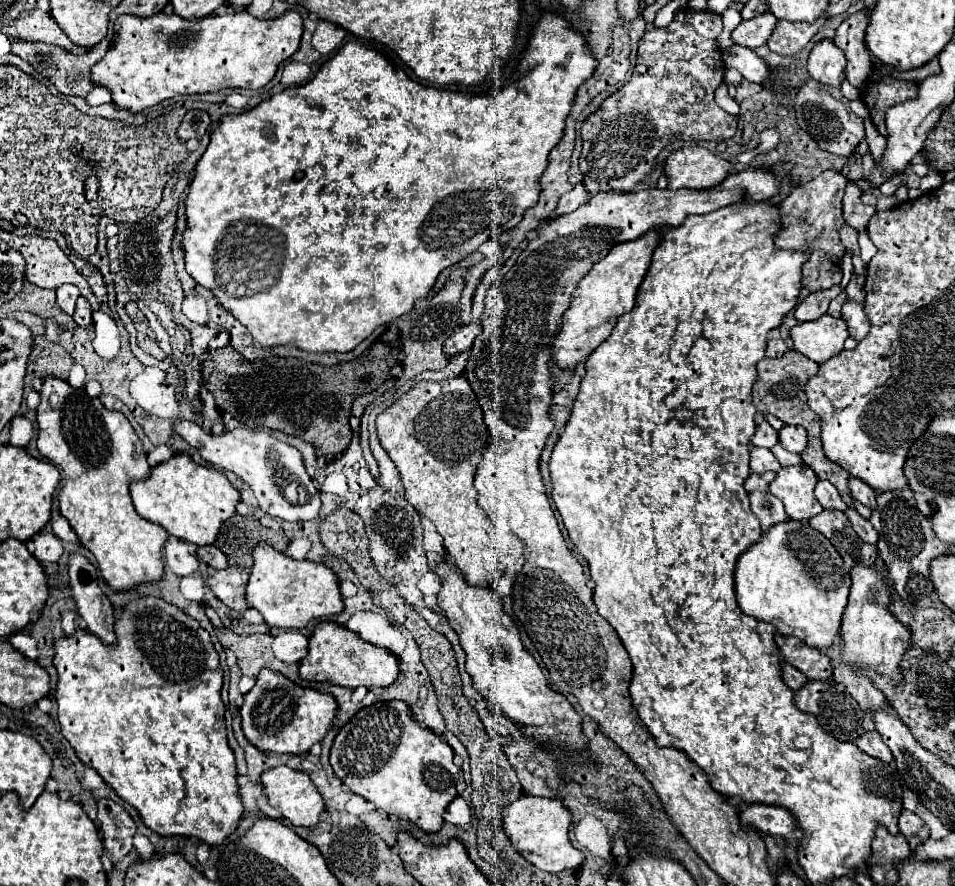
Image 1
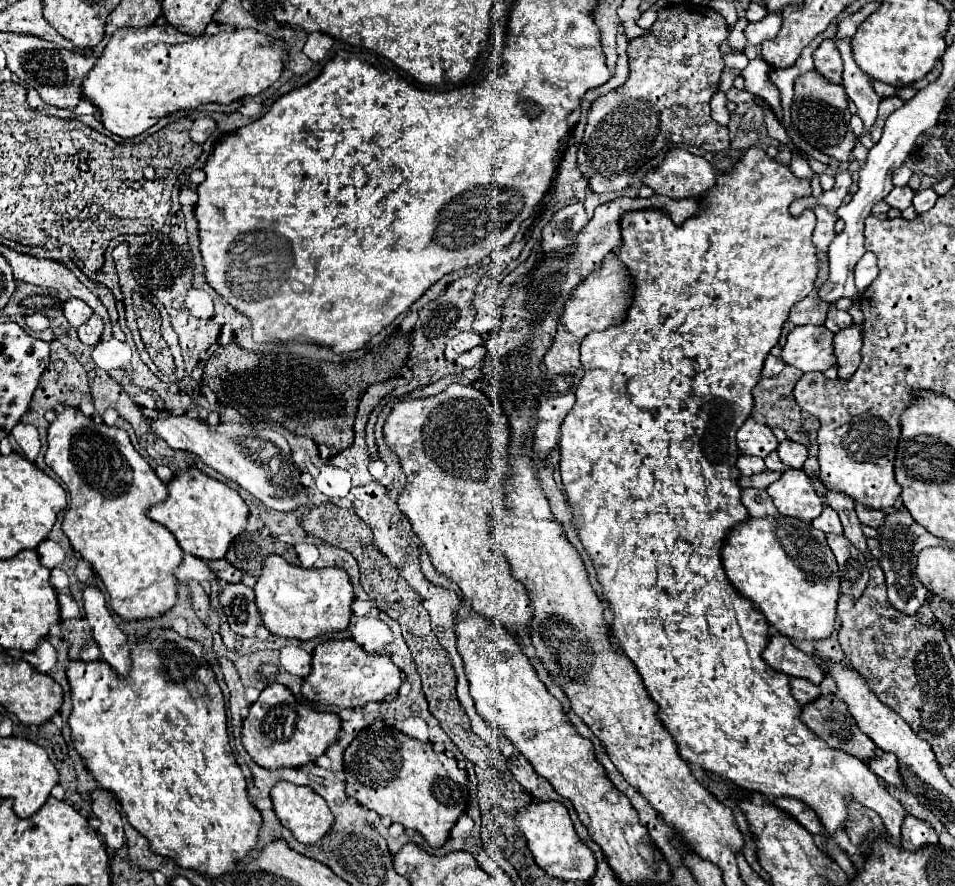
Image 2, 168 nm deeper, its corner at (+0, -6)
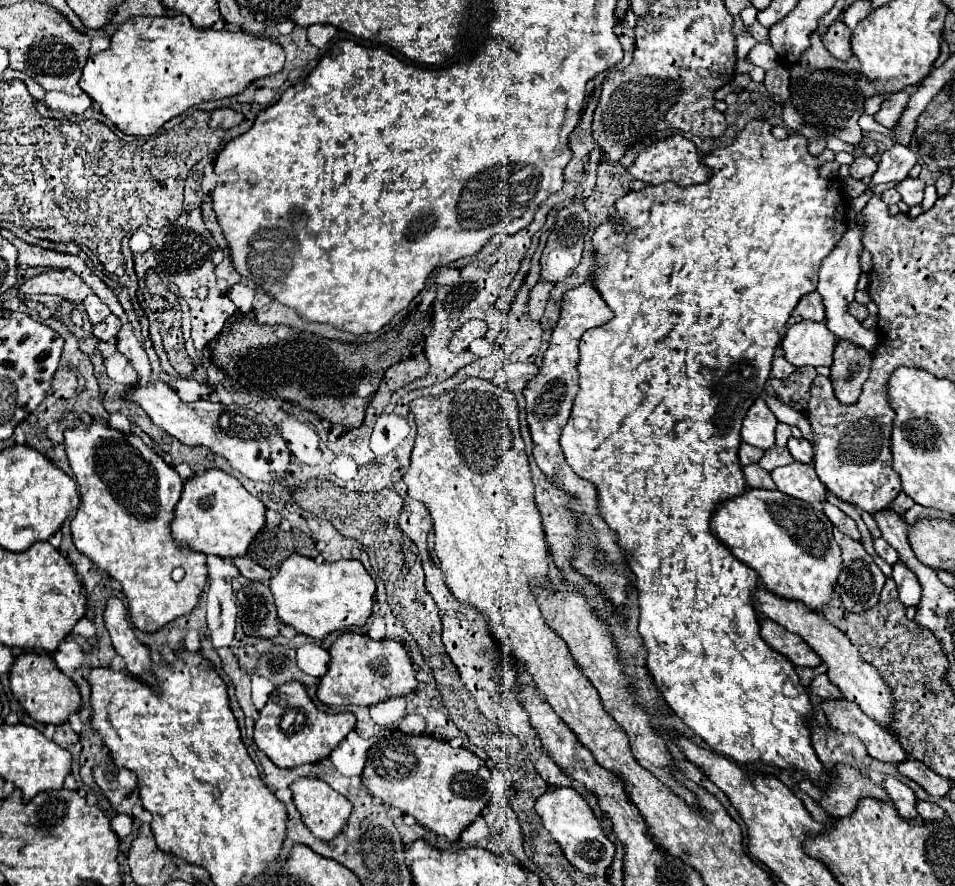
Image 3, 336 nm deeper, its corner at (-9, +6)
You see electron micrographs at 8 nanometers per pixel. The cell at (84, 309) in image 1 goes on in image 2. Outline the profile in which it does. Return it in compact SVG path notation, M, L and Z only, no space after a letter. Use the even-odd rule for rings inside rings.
M93 314L85 324L81 324L81 328L77 332L79 332L79 340L83 344L95 346L103 334L103 320L97 314Z

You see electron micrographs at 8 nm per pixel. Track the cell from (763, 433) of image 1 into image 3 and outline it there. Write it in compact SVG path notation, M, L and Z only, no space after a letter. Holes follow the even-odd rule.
M758 398L748 410L742 424L742 440L746 444L758 446L762 450L770 450L774 446L774 430L778 426L776 416L770 412L766 402Z

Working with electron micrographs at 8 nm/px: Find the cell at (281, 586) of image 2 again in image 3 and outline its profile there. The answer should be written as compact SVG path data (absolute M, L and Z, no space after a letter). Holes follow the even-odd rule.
M296 552L282 562L268 584L274 594L280 620L294 626L300 634L316 640L348 626L362 626L372 614L372 598L376 592L376 584L362 562L338 560L318 564L314 558L306 558Z

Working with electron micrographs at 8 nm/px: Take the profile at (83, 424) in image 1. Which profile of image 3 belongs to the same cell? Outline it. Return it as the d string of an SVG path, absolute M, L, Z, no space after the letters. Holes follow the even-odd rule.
M100 420L78 422L74 428L64 430L64 438L66 456L80 492L80 506L70 522L76 548L86 554L100 570L108 572L122 584L124 594L128 598L130 618L136 628L144 632L156 632L184 612L190 612L198 604L200 592L208 580L208 570L206 556L202 552L178 546L172 538L172 510L174 504L180 500L184 484L178 472L170 464L166 464L152 448L148 448L140 440L140 436L118 432ZM178 566L182 566L186 572L180 582L172 580L172 570Z

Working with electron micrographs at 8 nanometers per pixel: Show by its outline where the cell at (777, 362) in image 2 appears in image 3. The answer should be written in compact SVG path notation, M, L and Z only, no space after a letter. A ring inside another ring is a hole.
M776 356L772 362L772 376L774 378L788 378L794 372L794 366L784 358L784 356Z

